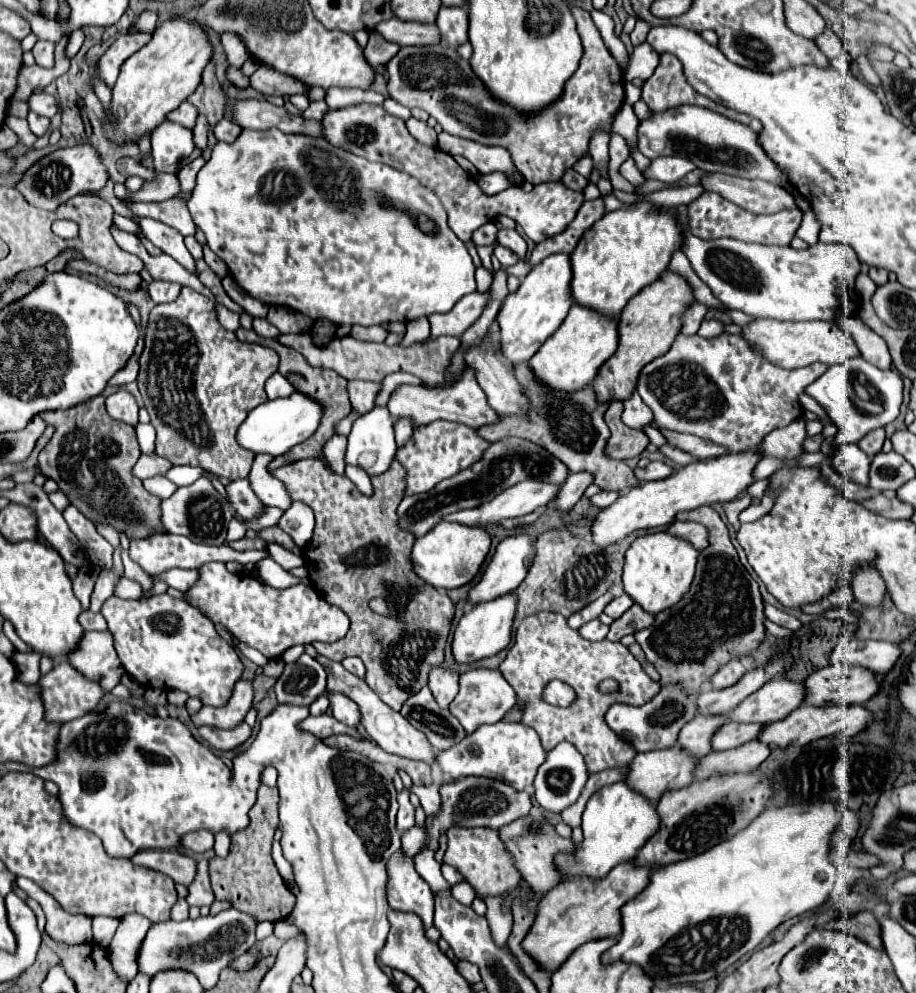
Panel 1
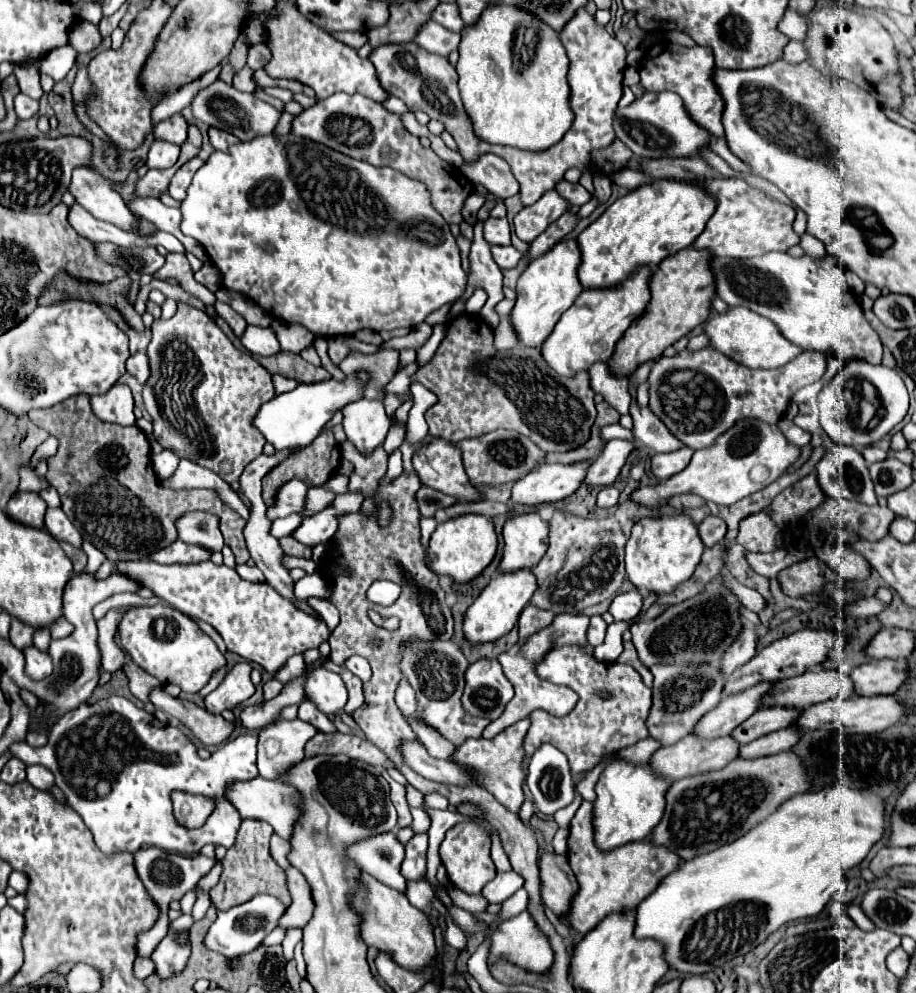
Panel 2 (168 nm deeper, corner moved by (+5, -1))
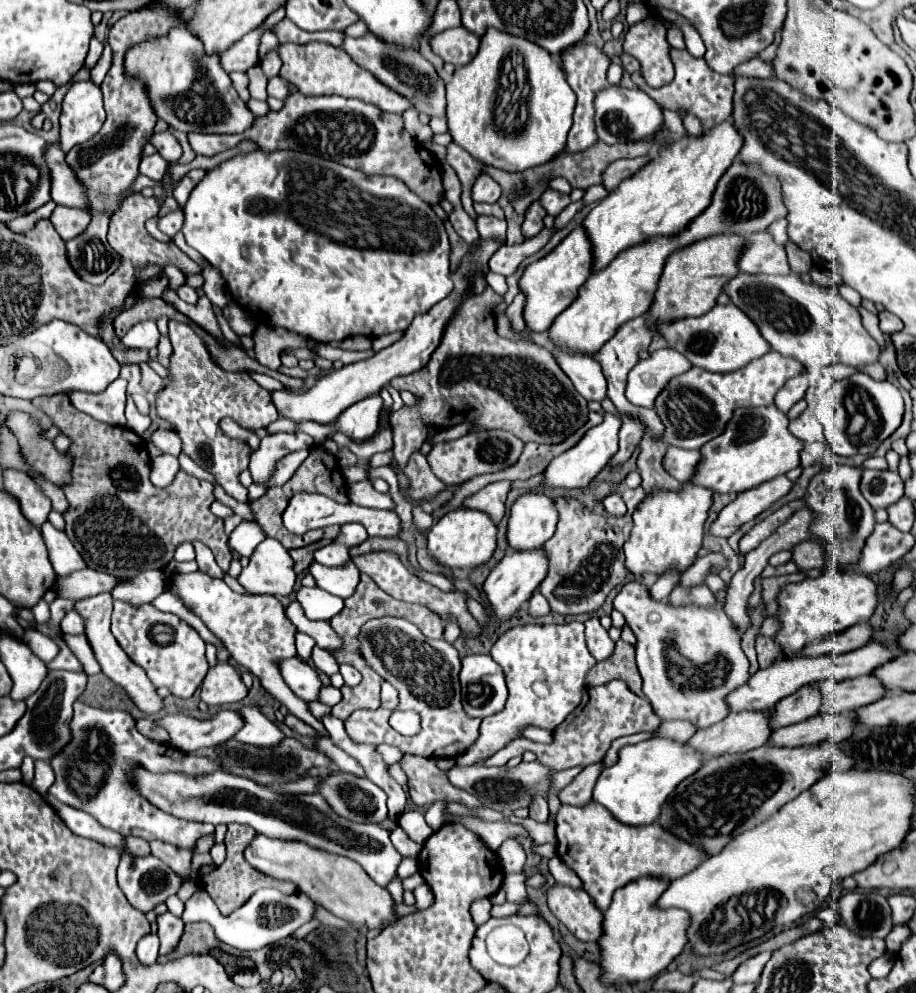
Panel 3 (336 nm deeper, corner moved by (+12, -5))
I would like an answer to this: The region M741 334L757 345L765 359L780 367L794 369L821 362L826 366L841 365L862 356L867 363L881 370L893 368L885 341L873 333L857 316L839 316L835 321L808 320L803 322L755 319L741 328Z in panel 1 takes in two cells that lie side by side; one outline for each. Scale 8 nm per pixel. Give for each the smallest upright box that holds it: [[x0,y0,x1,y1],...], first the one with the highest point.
[[835,316,893,370],[741,319,859,369]]

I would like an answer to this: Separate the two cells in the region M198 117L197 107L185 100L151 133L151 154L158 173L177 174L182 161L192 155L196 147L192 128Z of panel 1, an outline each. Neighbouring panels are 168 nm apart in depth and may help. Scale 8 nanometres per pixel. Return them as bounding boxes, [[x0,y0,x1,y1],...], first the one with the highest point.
[[167,100,199,129],[151,120,196,173]]

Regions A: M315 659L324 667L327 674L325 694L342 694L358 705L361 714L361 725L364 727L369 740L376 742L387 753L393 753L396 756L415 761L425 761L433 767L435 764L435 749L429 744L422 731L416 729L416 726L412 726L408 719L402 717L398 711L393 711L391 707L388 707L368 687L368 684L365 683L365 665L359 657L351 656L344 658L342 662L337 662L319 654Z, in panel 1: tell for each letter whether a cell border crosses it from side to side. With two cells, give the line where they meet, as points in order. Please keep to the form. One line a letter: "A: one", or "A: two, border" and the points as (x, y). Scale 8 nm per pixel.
A: two, border (341, 662), (347, 670), (364, 678)

